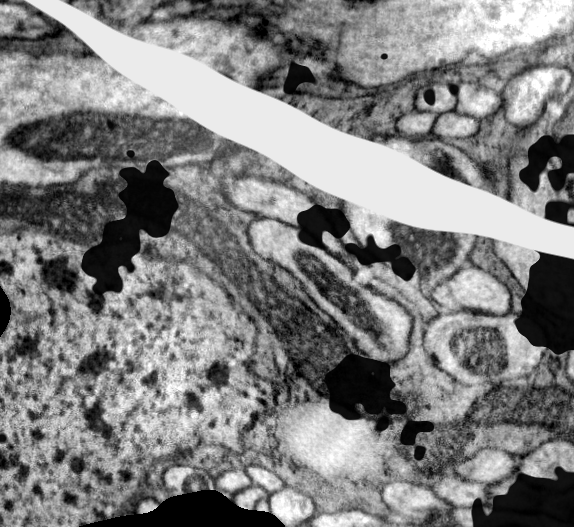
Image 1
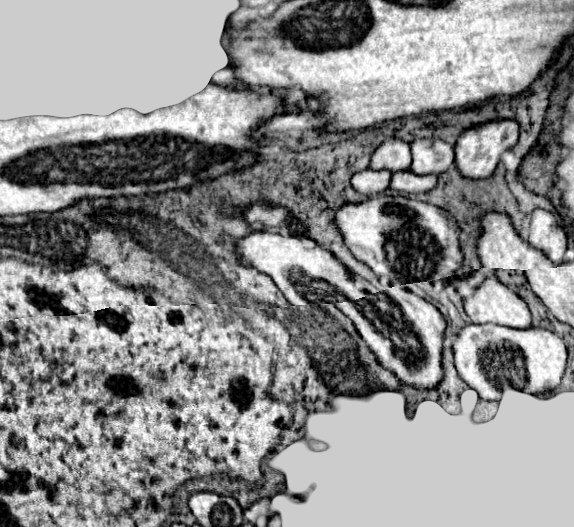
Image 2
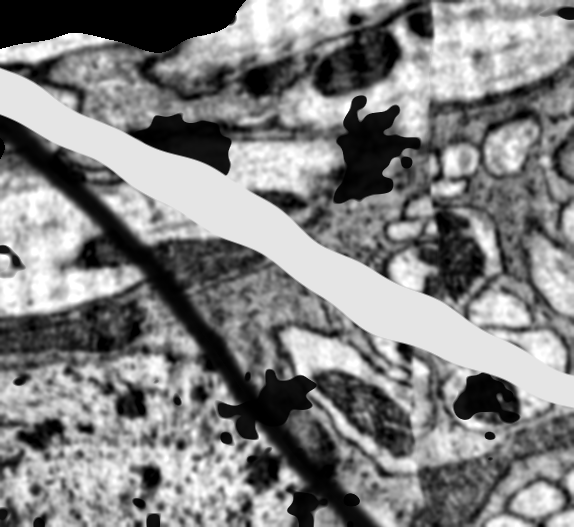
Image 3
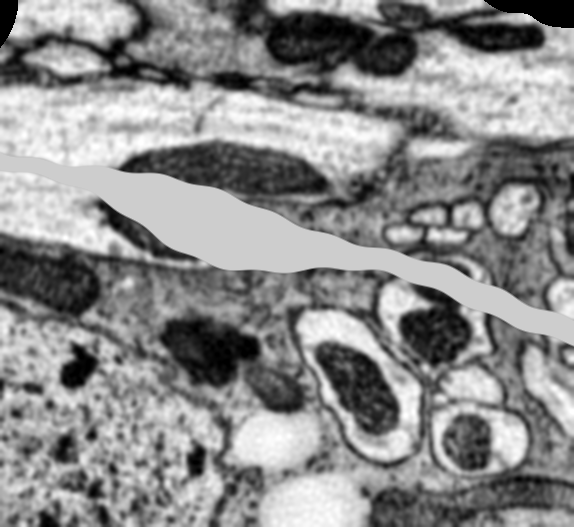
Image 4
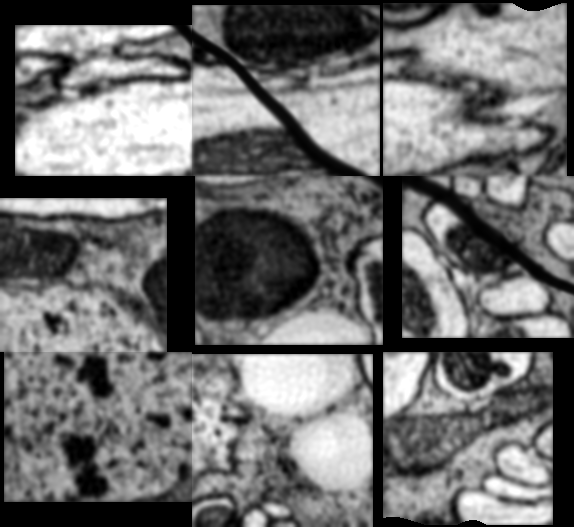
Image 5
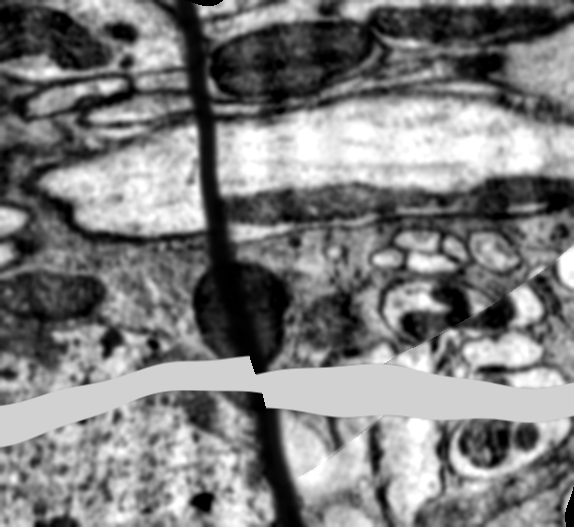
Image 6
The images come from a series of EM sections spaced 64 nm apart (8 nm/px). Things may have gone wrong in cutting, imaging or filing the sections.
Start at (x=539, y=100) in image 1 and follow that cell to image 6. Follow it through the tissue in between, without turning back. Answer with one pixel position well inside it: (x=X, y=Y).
(x=491, y=249)

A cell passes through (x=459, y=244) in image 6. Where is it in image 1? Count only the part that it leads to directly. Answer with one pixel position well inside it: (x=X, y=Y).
(x=473, y=101)

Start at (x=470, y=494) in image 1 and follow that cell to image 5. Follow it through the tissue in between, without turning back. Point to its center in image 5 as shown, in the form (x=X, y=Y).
(x=497, y=485)

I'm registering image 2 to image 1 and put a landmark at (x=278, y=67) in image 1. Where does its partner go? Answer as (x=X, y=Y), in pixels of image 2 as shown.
(x=229, y=126)

